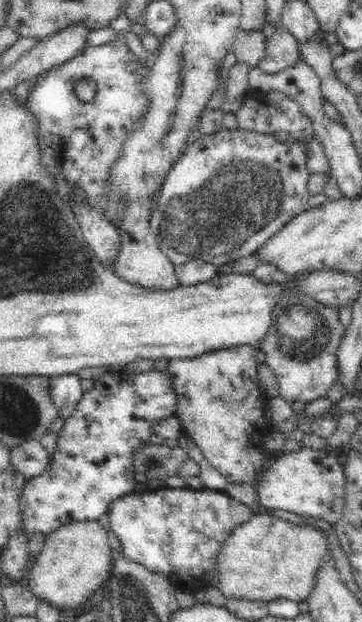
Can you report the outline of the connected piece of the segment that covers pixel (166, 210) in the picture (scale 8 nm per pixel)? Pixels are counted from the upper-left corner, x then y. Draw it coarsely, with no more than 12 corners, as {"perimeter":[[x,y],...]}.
{"perimeter":[[197,138],[150,215],[175,266],[257,252],[310,208],[307,144]]}

